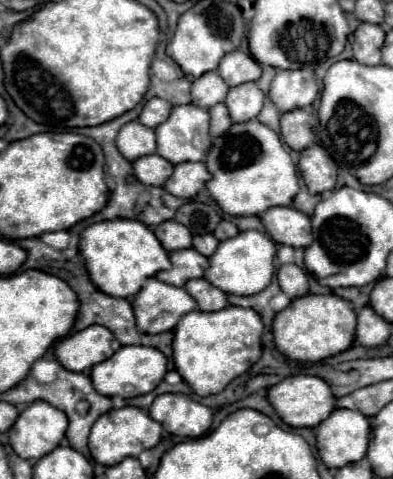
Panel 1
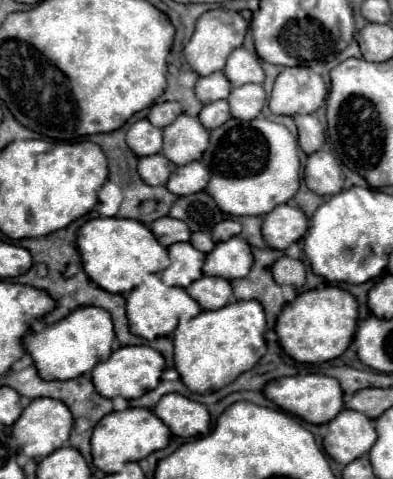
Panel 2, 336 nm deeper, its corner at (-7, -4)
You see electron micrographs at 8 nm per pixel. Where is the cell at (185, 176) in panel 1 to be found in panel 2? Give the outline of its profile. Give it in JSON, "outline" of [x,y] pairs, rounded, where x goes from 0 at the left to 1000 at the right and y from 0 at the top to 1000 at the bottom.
{"outline":[[[489,336],[478,344],[448,349],[448,357],[438,361],[438,370],[422,382],[422,390],[443,407],[458,407],[458,411],[519,399],[524,386],[529,386],[529,353],[519,353],[519,344],[509,336]]]}

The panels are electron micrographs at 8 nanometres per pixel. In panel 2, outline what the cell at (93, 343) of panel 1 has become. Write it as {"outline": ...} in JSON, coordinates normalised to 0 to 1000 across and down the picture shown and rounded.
{"outline":[[[204,641],[168,666],[122,678],[97,695],[71,695],[61,704],[66,733],[87,749],[87,762],[112,791],[188,791],[204,787],[254,754],[270,754],[285,737],[290,678],[280,653],[254,641]]]}

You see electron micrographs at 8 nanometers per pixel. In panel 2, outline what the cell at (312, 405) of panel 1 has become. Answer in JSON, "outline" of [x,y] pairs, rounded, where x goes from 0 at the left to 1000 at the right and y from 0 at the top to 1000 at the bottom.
{"outline":[[[748,783],[748,787],[712,787],[702,795],[687,795],[672,808],[672,825],[702,841],[712,854],[784,879],[799,887],[819,887],[845,879],[875,850],[875,820],[865,812],[865,800],[830,783]]]}

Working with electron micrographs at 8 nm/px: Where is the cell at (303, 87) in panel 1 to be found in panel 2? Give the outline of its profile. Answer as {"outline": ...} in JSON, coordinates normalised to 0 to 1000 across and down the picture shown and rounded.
{"outline":[[[728,140],[697,173],[687,232],[702,240],[799,236],[830,211],[835,186],[824,165],[789,140]]]}

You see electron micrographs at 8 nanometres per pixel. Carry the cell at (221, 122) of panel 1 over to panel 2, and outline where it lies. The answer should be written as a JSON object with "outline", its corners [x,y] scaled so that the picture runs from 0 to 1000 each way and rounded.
{"outline":[[[545,211],[545,215],[529,215],[514,223],[509,240],[504,240],[509,257],[524,265],[524,269],[550,269],[560,265],[570,253],[585,248],[585,228],[580,228],[580,215],[575,211]]]}

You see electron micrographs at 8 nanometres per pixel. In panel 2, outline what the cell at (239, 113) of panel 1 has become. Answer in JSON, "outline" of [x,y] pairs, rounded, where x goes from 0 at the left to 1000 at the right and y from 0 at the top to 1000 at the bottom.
{"outline":[[[646,173],[595,182],[580,203],[590,244],[611,253],[641,253],[641,244],[656,244],[672,215],[677,215],[677,194],[667,177],[646,177]]]}

